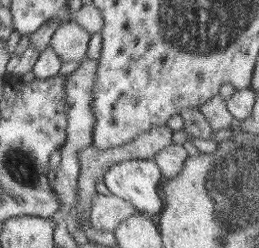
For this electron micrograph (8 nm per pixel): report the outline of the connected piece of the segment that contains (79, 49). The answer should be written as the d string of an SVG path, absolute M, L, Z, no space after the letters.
M67 21L59 25L53 33L50 47L57 53L62 62L83 60L87 56L91 35L77 21Z

